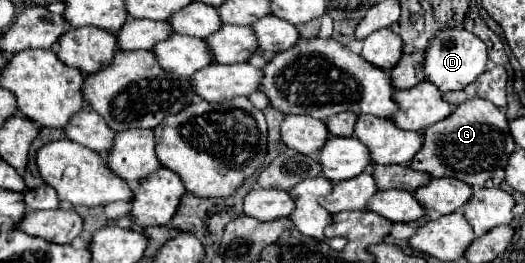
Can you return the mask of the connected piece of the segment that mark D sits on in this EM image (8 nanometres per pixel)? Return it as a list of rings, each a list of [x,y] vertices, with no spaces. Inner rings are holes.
[[[443,29],[437,37],[433,37],[427,57],[425,57],[425,79],[435,83],[443,93],[463,89],[471,85],[485,69],[487,69],[487,47],[485,43],[465,29]]]

